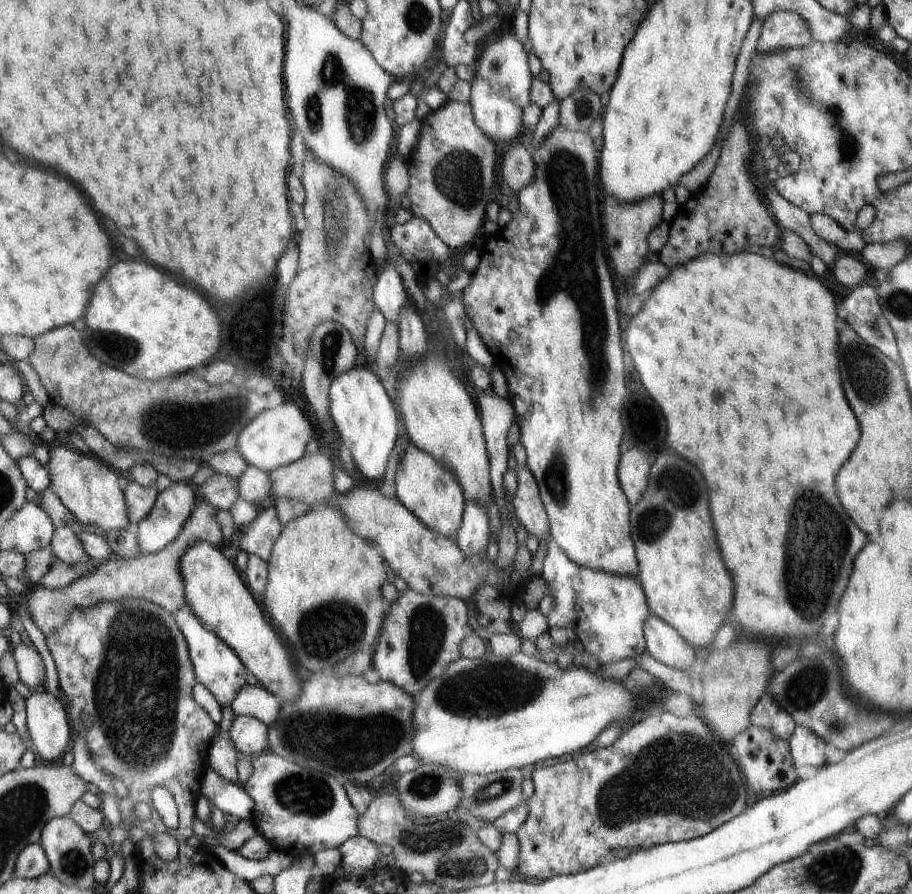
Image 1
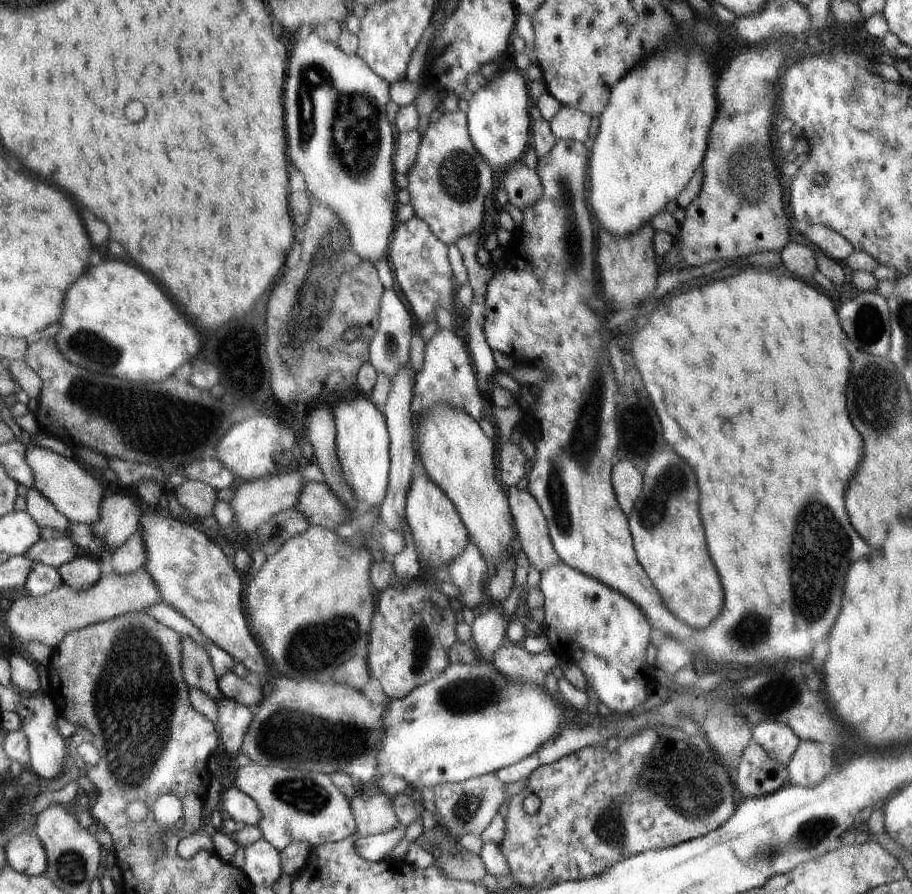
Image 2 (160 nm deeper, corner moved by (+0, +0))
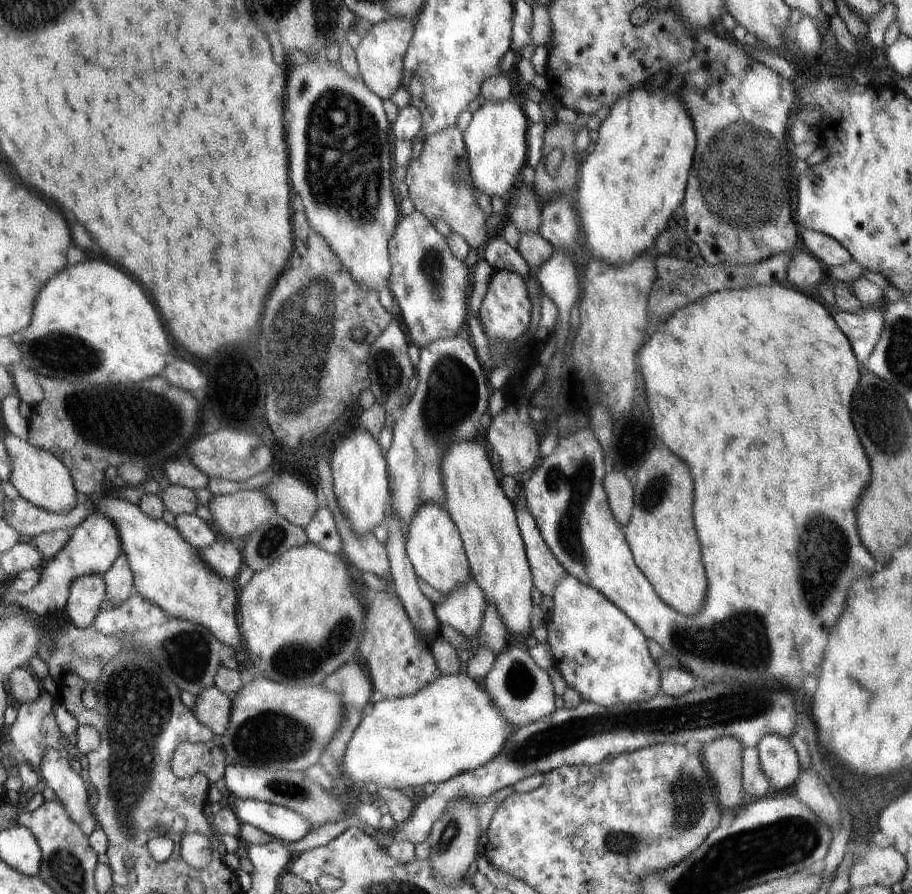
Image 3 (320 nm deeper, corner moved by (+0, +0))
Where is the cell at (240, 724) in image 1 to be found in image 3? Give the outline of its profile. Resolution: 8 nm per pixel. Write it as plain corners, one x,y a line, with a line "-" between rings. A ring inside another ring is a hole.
216,685
209,686
196,696
193,712
217,739
226,732
231,713
231,700

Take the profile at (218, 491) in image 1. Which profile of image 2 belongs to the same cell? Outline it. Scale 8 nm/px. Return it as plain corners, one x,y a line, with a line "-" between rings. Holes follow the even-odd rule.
187,480
178,485
173,494
180,506
183,506
188,512
208,517
211,516
214,503
218,501
217,492
203,482

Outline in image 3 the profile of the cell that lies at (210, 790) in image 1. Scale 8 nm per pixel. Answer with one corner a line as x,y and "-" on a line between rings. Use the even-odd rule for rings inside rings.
238,799
234,806
240,821
251,824
286,844
302,840
314,828
302,815
282,805
256,799

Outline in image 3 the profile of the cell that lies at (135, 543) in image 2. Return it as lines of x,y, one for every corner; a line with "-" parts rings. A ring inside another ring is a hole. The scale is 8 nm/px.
124,552
114,560
112,567
103,575
106,584
106,603
118,607
134,594
134,574

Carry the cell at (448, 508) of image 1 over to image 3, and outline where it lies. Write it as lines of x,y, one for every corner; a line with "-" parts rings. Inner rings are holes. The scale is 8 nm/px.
434,503
422,505
412,517
407,532
406,556
420,580
424,580
428,586
432,586
444,596
469,581
471,572
463,542
444,506
440,507

